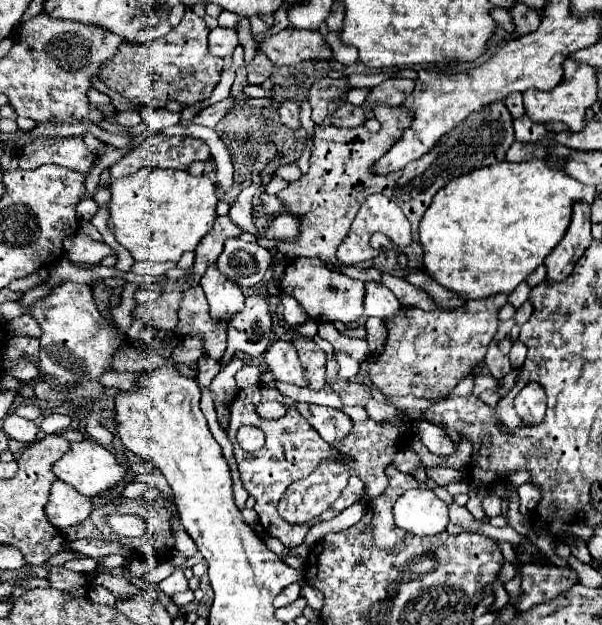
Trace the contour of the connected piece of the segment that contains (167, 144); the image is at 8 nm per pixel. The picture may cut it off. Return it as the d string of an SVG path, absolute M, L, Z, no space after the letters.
M153 135L143 141L137 149L117 161L109 173L113 179L131 175L141 167L165 167L165 169L187 169L191 161L209 157L209 147L201 139L193 137L169 137Z

